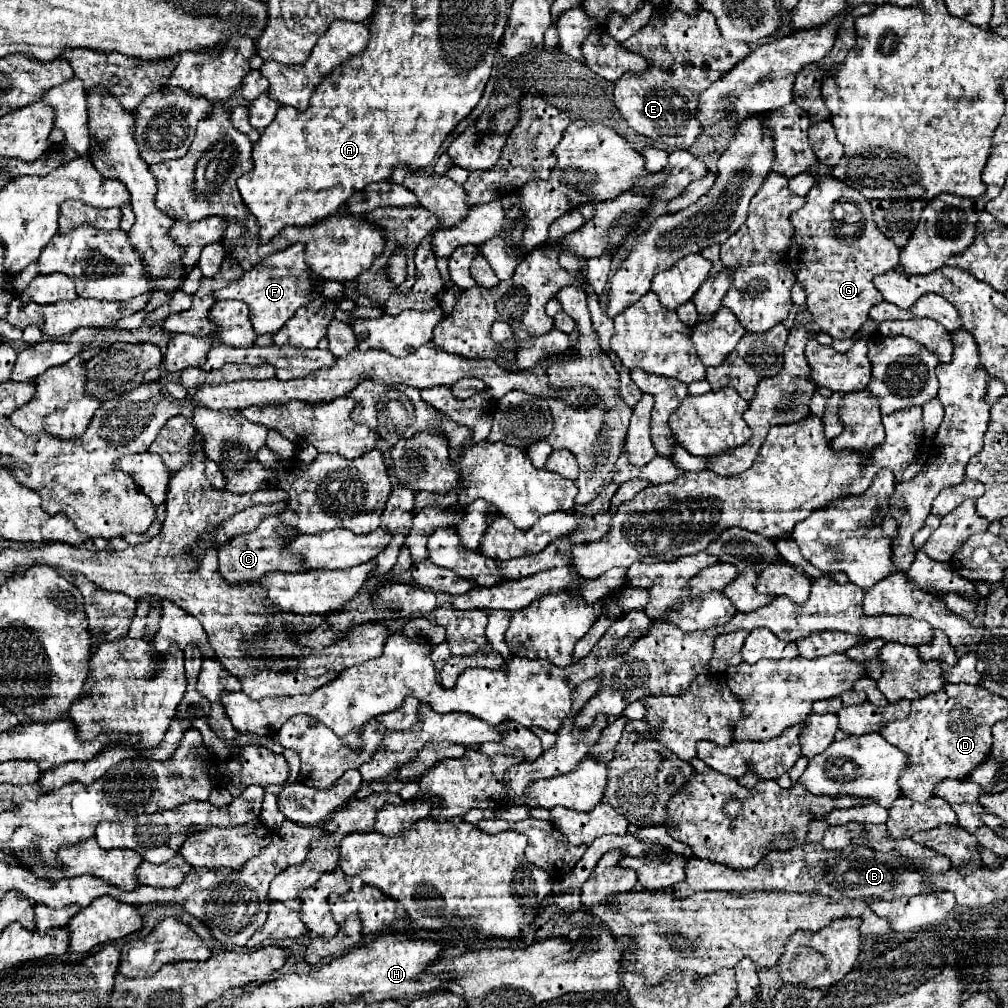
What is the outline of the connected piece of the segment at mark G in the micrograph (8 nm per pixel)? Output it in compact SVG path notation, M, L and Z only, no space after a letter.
M819 161L811 169L811 173L817 173L817 185L807 193L805 207L801 207L791 215L791 223L795 227L795 239L789 253L791 253L793 273L801 283L801 287L805 287L807 307L813 319L821 325L821 331L829 333L833 339L851 339L869 319L869 309L883 301L881 293L873 287L871 279L879 273L889 271L899 263L899 247L877 229L869 201L843 181L829 177L827 175L829 169L831 167L819 165Z

